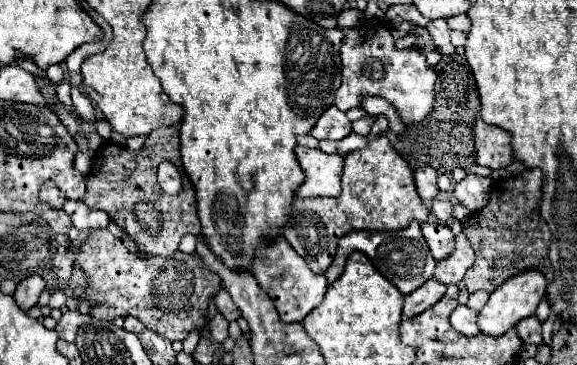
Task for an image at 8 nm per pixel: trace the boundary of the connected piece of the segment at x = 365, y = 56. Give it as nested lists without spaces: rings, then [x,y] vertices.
[[[361,23],[359,27],[343,29],[345,45],[341,47],[343,81],[335,93],[335,105],[341,111],[359,107],[359,95],[377,95],[387,99],[399,113],[405,125],[417,125],[423,121],[435,103],[437,75],[425,63],[421,49],[395,49],[395,41],[383,23]]]

